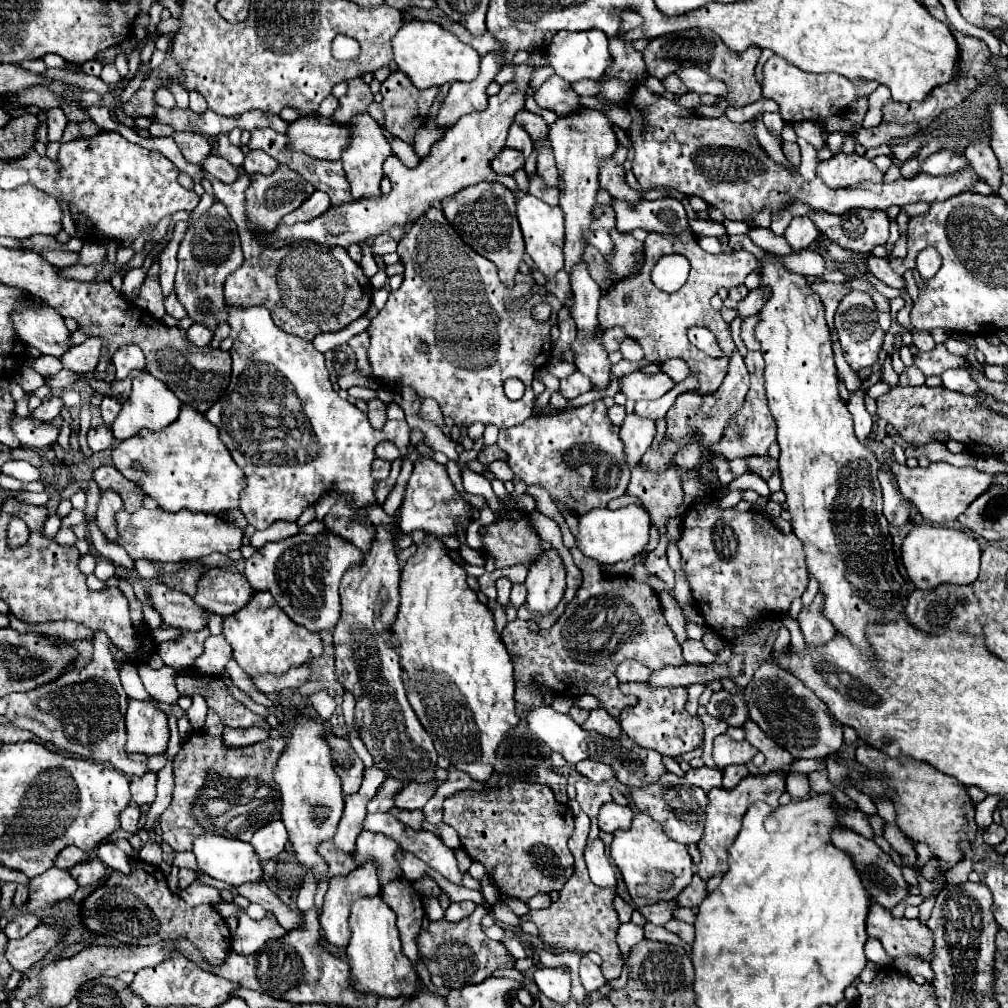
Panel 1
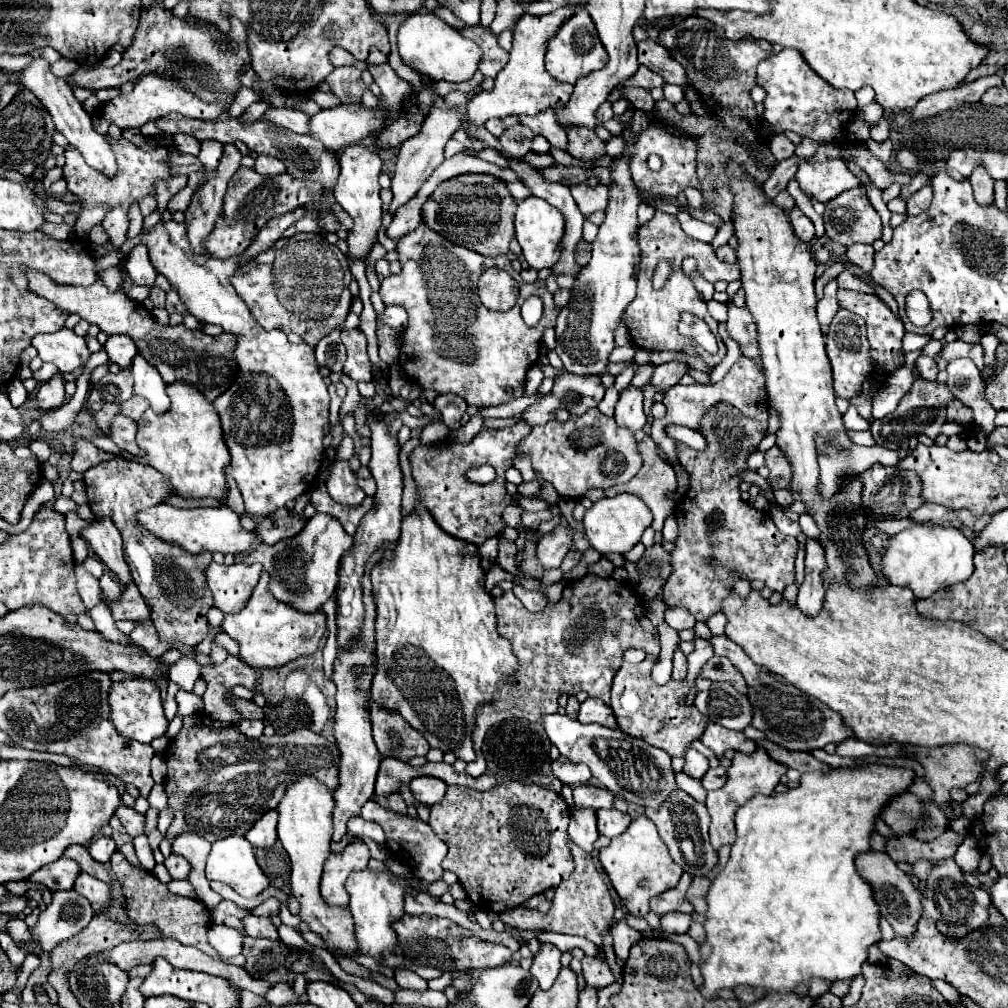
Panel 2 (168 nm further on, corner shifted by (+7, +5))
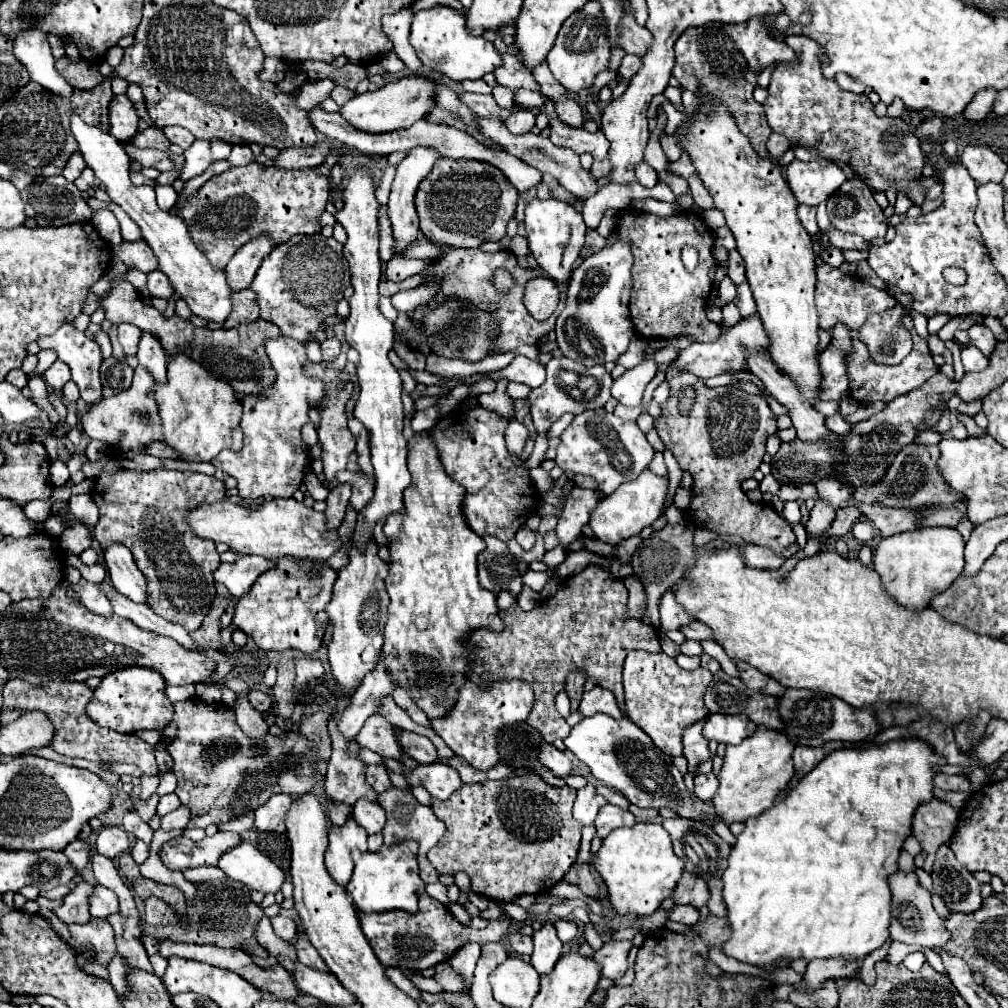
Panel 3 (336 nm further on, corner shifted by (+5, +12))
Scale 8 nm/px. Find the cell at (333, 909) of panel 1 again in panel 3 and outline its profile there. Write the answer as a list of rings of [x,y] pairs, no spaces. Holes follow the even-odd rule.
[[[353,817],[347,819],[345,825],[329,827],[329,845],[325,851],[325,865],[329,875],[339,883],[347,885],[353,873],[353,859],[351,849],[357,847],[361,851],[367,851],[367,831],[353,821]]]

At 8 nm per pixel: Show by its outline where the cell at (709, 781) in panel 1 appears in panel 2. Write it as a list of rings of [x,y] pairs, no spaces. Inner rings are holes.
[[[689,748],[687,754],[685,754],[685,766],[683,766],[683,772],[691,778],[701,778],[709,768],[709,762],[703,754],[699,754],[697,750]]]

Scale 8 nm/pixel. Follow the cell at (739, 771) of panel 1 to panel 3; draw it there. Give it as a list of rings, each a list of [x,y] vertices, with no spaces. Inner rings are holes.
[[[713,773],[695,777],[695,795],[699,799],[703,799],[703,801],[711,801],[713,793],[717,791],[717,787],[719,787],[719,781],[717,781],[717,777]]]

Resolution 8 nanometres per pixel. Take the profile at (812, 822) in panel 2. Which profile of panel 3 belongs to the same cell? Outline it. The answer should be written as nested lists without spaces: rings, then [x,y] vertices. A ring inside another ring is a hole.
[[[895,739],[887,743],[861,743],[869,747],[849,747],[849,749],[837,749],[829,753],[811,773],[807,773],[797,787],[779,803],[775,803],[771,809],[761,813],[759,817],[751,817],[745,821],[745,831],[737,837],[737,845],[733,847],[729,855],[729,867],[723,873],[723,899],[727,903],[729,921],[731,921],[731,939],[723,945],[723,953],[729,957],[735,957],[749,965],[771,965],[779,957],[787,959],[799,959],[805,957],[811,959],[829,959],[829,957],[845,957],[845,959],[863,959],[871,951],[879,949],[887,937],[889,937],[889,923],[891,923],[891,891],[887,877],[891,873],[897,873],[897,859],[903,849],[903,841],[911,835],[911,823],[913,823],[913,811],[921,803],[929,803],[933,799],[933,777],[939,773],[939,767],[945,765],[945,757],[937,755],[933,747],[921,739]]]

